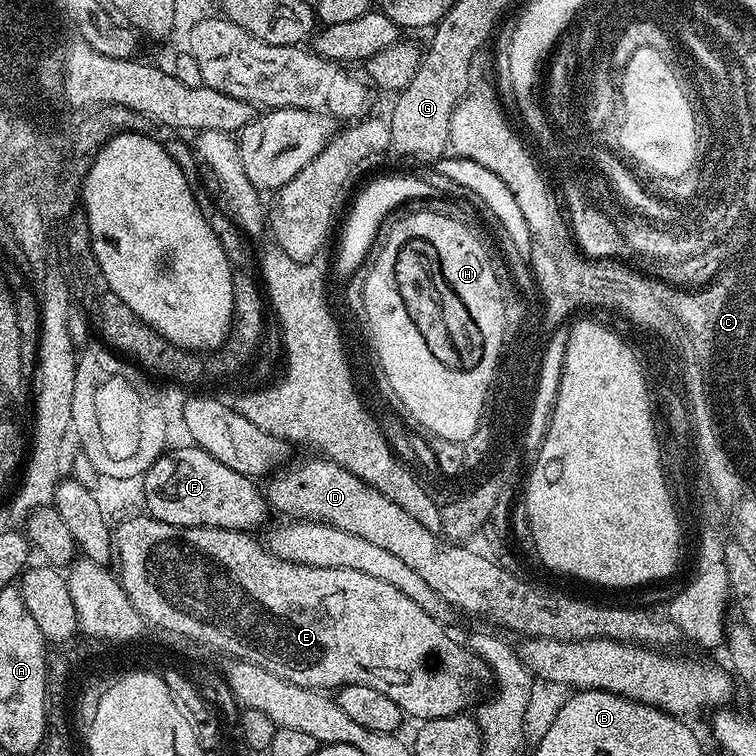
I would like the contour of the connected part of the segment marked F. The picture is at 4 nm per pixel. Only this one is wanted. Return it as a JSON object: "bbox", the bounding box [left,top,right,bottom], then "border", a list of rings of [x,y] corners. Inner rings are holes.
{"bbox":[144,447,270,534],"border":[[[187,447],[165,451],[144,473],[147,515],[179,528],[225,528],[249,534],[255,533],[255,528],[263,529],[270,513],[263,491],[255,488],[249,477],[218,462],[205,448]]]}

